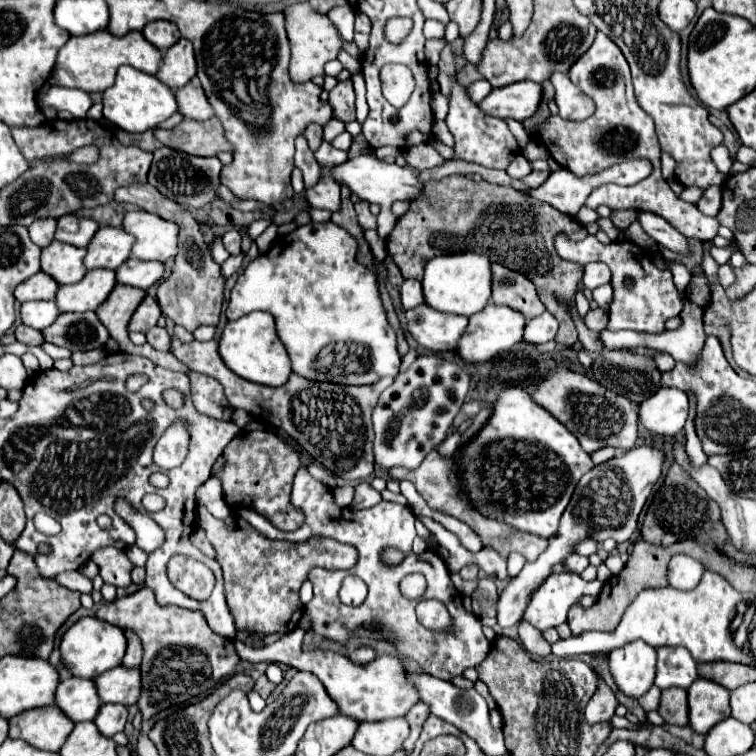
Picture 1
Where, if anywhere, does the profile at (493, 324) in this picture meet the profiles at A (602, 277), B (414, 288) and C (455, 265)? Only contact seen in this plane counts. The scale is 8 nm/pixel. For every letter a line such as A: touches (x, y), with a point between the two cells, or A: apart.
A: apart
B: apart
C: touches (479, 311)

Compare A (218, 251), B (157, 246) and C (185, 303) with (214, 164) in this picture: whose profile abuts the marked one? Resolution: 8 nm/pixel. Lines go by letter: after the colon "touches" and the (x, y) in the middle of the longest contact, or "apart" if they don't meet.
A: apart
B: apart
C: touches (168, 197)

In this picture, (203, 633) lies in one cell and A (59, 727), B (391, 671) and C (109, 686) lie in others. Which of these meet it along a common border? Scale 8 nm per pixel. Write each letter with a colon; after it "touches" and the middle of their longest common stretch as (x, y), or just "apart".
A: apart
B: touches (235, 649)
C: touches (140, 685)

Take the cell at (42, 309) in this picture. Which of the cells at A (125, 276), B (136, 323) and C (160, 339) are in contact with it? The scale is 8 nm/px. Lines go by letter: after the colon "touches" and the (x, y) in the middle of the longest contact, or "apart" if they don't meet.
A: apart
B: apart
C: apart

